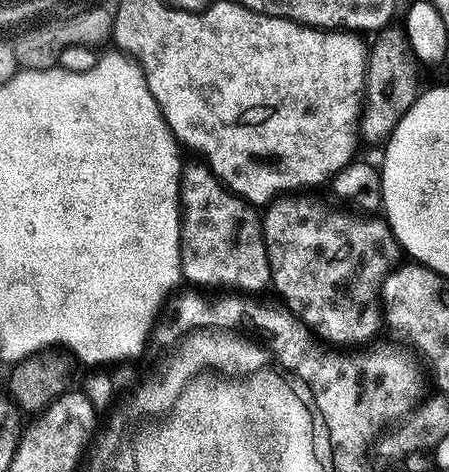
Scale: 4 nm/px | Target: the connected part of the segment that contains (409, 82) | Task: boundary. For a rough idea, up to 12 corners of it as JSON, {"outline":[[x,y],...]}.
{"outline":[[405,28],[368,49],[363,142],[385,142],[416,103],[420,63]]}

